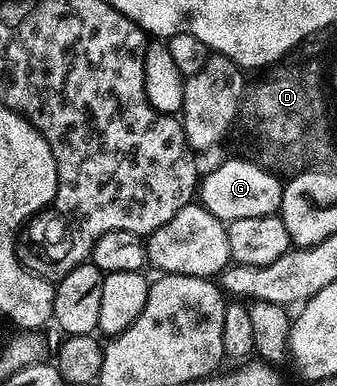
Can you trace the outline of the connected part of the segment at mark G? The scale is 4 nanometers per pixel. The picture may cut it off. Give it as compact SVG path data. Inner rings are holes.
M249 159L227 160L219 164L211 173L202 177L197 188L197 200L204 208L210 208L216 218L230 222L237 218L270 216L278 213L283 197L280 177L265 171Z

